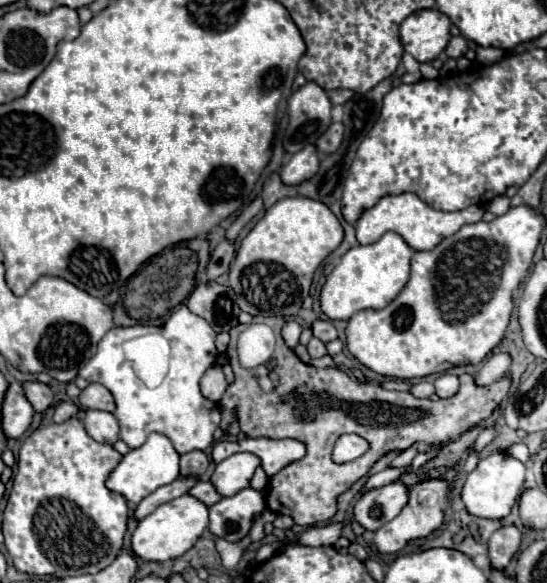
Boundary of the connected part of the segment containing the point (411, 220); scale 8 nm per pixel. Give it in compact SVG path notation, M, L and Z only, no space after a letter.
M397 194L397 196L383 196L373 208L365 210L363 216L357 220L357 240L359 244L373 244L377 242L385 232L399 234L413 250L433 250L443 238L453 236L461 226L479 222L483 218L481 206L469 206L465 210L457 212L439 212L429 208L423 200L419 200L415 194Z

